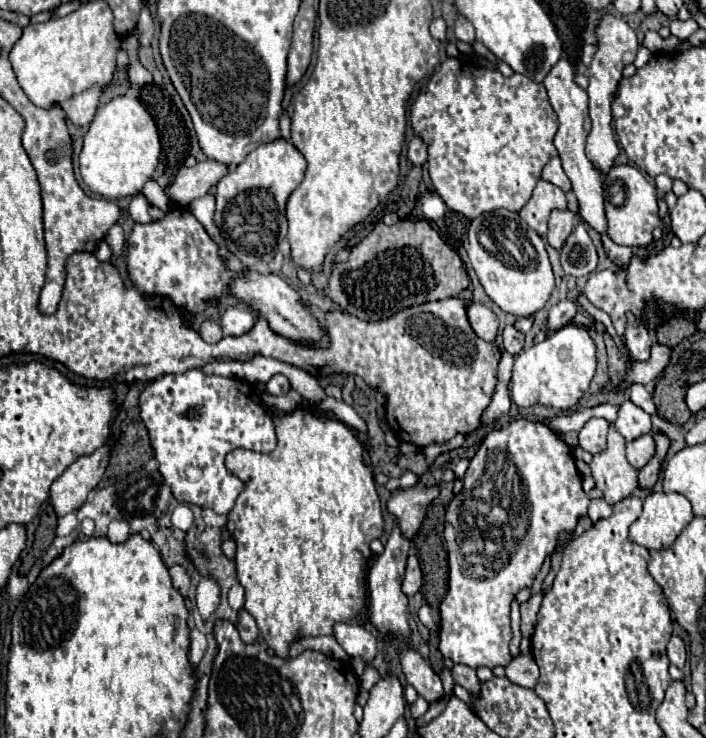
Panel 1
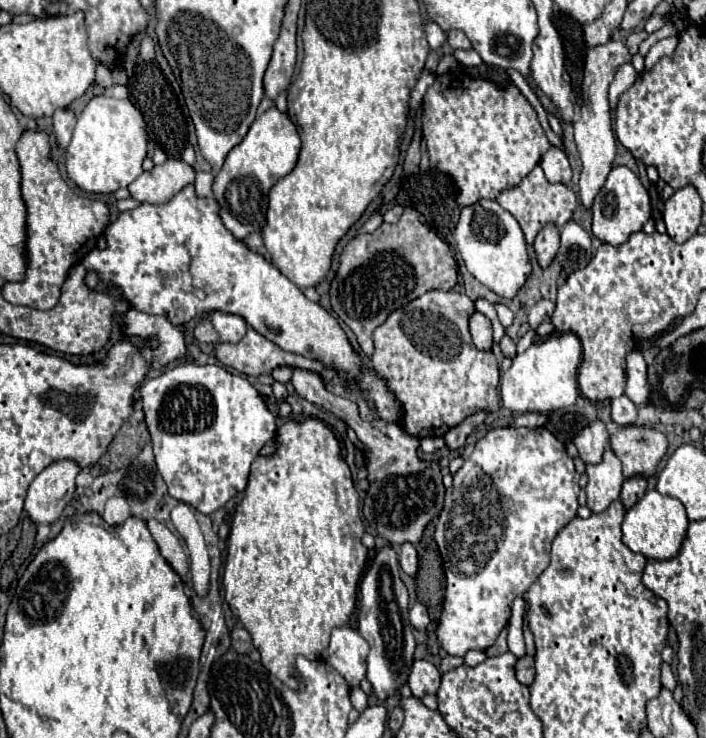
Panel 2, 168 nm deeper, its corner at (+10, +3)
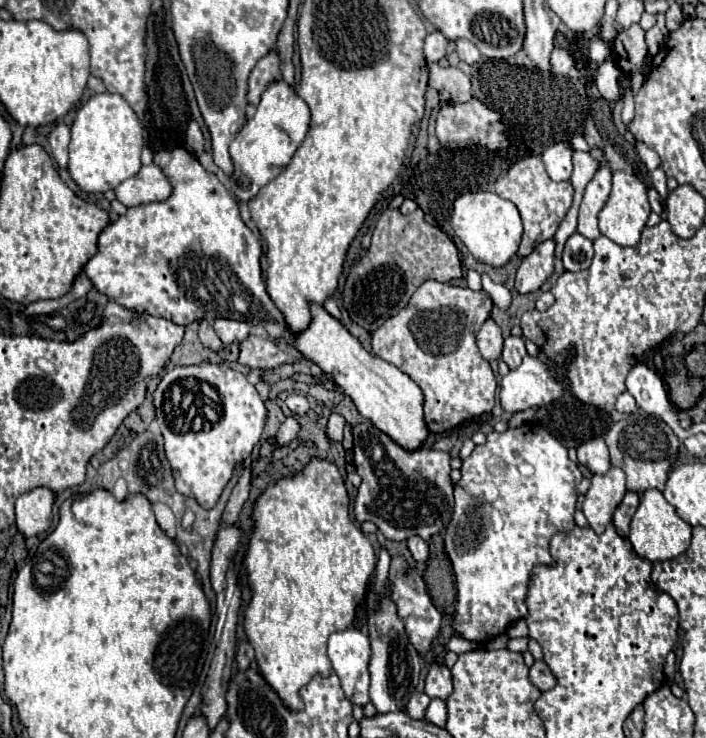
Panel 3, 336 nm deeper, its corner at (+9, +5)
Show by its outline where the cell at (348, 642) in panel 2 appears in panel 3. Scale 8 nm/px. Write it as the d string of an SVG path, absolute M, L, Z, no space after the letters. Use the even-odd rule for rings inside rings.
M359 629L337 631L329 637L329 659L341 681L345 697L353 705L369 703L369 637Z

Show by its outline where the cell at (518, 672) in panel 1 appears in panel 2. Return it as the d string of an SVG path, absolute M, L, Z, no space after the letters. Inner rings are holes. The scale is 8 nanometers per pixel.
M528 655L520 657L514 665L514 671L516 671L516 679L522 685L530 685L534 681L534 659L528 657Z

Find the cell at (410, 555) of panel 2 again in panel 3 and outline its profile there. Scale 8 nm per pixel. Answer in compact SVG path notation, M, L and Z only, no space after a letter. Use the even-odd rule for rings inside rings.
M411 537L409 541L409 549L411 549L411 553L413 553L413 559L417 561L417 563L423 563L423 561L427 561L427 557L429 557L429 545L421 539L421 537Z

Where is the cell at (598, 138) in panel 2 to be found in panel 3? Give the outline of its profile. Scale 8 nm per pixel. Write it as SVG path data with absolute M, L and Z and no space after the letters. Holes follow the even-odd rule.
M591 149L591 155L601 161L601 169L593 177L593 181L587 185L581 207L579 207L579 223L577 223L577 233L583 237L595 241L601 231L597 227L597 215L605 207L611 191L611 169L609 163L603 157L601 149Z

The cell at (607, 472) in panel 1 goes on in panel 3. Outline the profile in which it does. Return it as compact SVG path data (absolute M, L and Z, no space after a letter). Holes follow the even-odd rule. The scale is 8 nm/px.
M611 467L605 475L593 475L591 487L583 501L583 513L597 535L601 535L611 523L613 511L625 493L625 473L621 469Z

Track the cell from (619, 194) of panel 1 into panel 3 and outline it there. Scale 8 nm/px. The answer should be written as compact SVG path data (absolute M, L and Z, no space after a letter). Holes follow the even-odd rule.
M615 171L613 173L613 189L609 195L609 201L599 213L599 229L601 235L609 237L617 245L637 245L641 231L647 223L647 217L651 213L649 201L647 201L647 189L645 185L631 173Z

